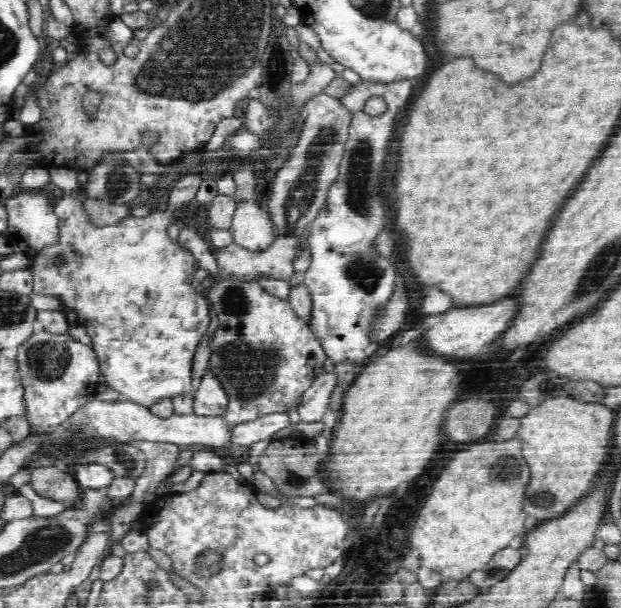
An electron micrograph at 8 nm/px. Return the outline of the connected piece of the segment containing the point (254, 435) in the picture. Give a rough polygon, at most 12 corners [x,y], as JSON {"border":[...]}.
{"border":[[287,412],[269,413],[237,425],[231,444],[249,447],[273,437],[291,421]]}

